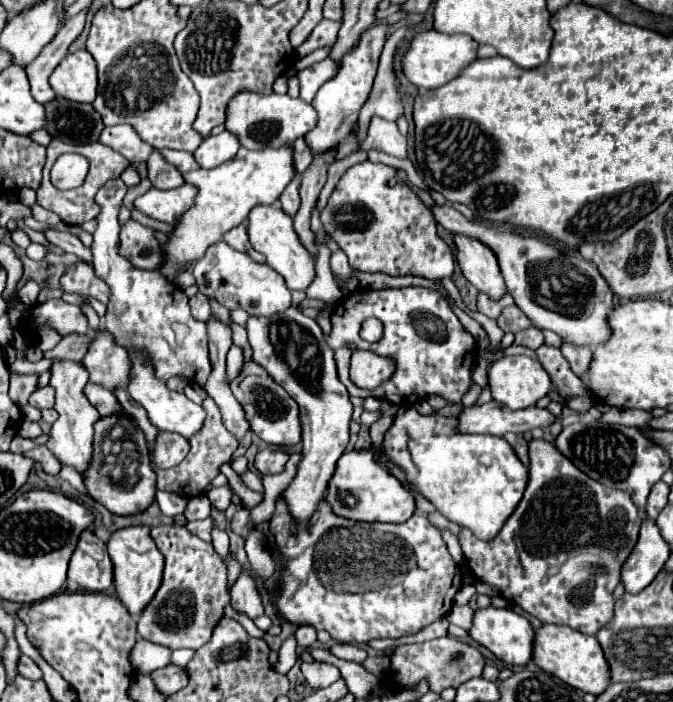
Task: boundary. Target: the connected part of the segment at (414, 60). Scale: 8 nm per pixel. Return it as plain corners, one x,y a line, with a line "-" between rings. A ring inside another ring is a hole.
437,30
421,32
413,38
409,50
401,58
403,72
409,78
409,82
413,82
417,88
439,88
457,78
465,70
465,66
477,60
477,48
479,44
467,34
441,34

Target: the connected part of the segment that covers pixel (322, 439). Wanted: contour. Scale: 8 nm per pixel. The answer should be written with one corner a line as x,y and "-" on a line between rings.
291,306
283,314
269,318
251,316
247,320
249,344
253,348
253,360
267,370
279,386
295,398
301,412
303,426
303,452
297,466
297,474
291,484
283,490
281,498
287,504
293,526
307,522
323,500
327,482
335,472
335,464
349,444
349,422
353,414
353,404
341,380
337,378
337,366
333,360
333,350
327,346
325,336
319,324
313,318
307,318
299,308

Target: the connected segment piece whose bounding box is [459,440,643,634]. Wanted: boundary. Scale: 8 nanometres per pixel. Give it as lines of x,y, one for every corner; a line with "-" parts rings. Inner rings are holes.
529,442
529,484
517,510
505,522
495,540
477,540
469,530
461,530
459,542
465,562
479,582
487,582
511,604
521,606
525,612
539,618
543,624
565,624
583,634
599,632
613,616
613,590
619,582
619,570
631,554
637,538
641,516
623,490
607,488
575,468
551,442

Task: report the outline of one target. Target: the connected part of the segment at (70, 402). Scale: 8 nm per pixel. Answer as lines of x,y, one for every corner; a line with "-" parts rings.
53,360
53,368
51,368
51,386
57,392
57,402
55,402
55,410
59,412
57,422
51,426
49,432
49,440
45,442
45,446
57,456
57,460
65,466
73,466
83,478
85,472
89,470
89,462
93,458
93,426
99,418
99,412
93,408
93,404
87,402
83,388
89,382
89,374
87,370
79,364
79,362
71,362
71,360

